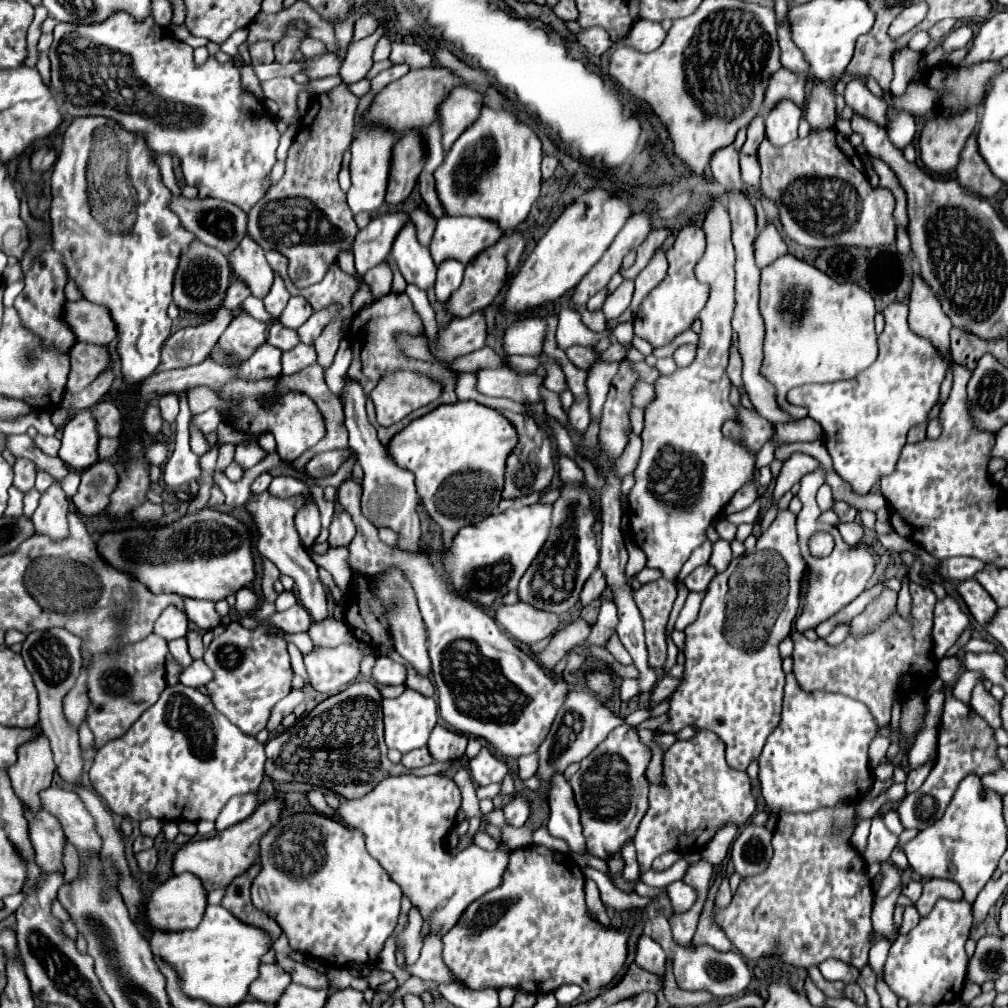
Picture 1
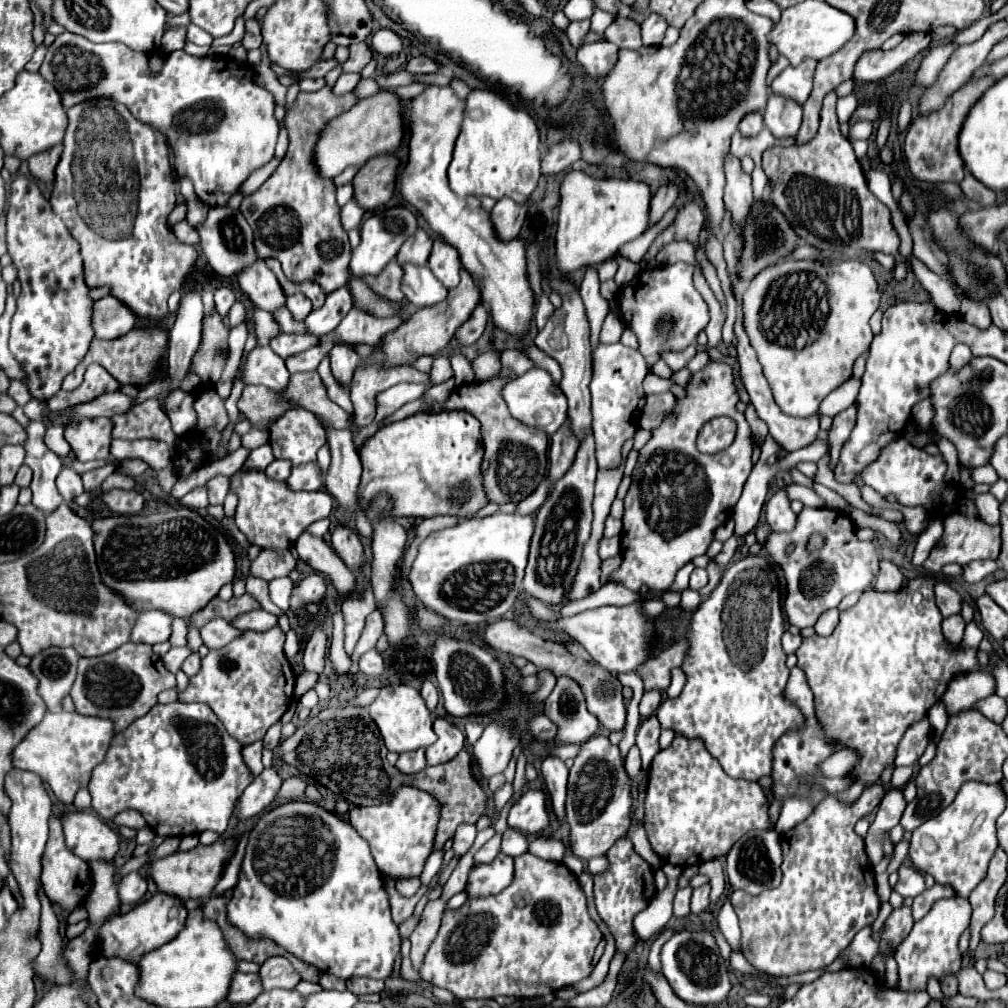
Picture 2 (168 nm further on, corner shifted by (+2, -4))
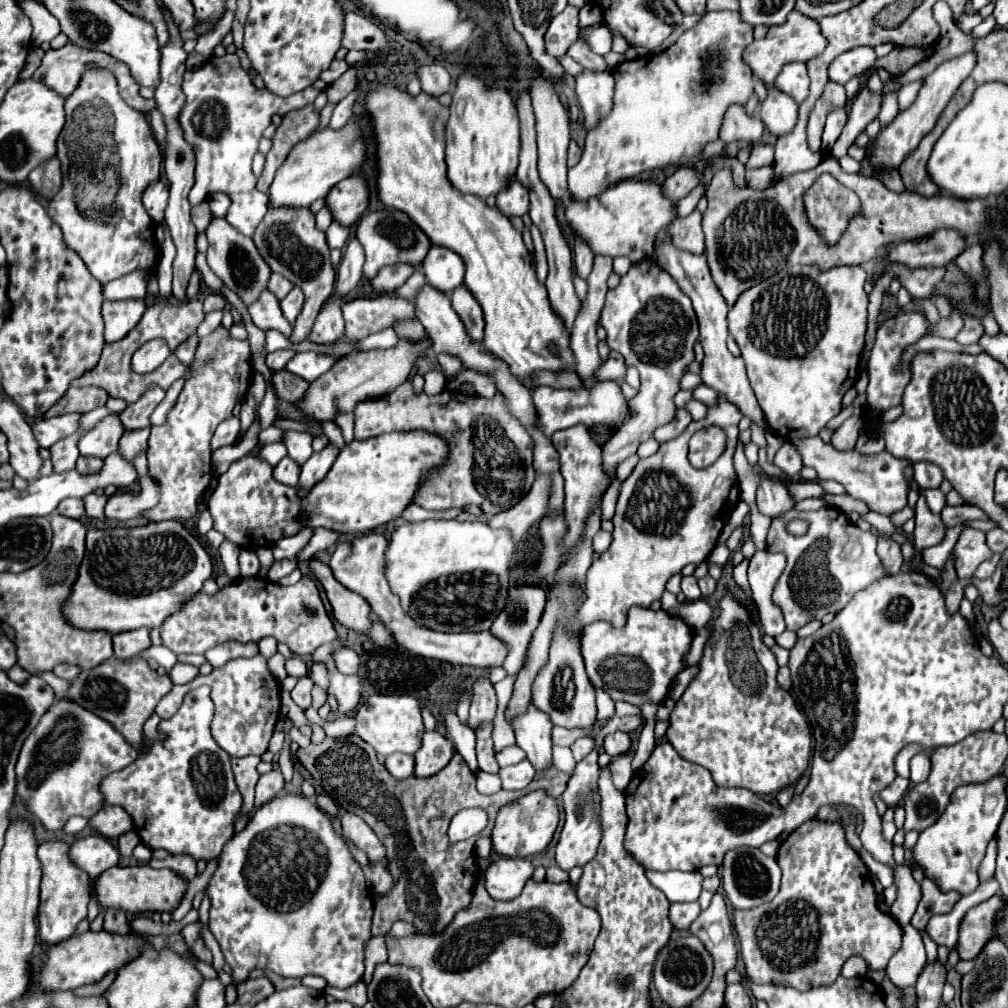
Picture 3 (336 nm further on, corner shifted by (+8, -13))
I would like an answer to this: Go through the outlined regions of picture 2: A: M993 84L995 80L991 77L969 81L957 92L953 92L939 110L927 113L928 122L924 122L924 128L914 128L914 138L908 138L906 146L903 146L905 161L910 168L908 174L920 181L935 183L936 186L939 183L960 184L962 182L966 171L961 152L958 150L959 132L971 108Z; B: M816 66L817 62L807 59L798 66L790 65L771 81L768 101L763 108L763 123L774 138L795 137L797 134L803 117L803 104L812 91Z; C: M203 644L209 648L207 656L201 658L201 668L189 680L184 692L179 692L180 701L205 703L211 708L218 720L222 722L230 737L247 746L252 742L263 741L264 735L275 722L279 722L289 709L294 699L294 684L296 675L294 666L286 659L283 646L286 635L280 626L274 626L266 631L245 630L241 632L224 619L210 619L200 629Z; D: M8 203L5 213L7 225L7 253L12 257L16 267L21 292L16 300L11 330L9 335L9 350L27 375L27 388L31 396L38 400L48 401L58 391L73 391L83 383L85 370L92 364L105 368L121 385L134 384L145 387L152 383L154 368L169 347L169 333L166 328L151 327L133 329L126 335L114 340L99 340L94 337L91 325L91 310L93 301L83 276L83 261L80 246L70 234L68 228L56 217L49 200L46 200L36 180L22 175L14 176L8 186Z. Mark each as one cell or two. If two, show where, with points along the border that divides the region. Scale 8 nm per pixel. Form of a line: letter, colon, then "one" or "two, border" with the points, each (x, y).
A: one
B: two, border (769, 93), (788, 96), (802, 105)
C: two, border (242, 632), (223, 647), (210, 650)
D: two, border (94, 337), (90, 341), (81, 360), (61, 381), (61, 388)

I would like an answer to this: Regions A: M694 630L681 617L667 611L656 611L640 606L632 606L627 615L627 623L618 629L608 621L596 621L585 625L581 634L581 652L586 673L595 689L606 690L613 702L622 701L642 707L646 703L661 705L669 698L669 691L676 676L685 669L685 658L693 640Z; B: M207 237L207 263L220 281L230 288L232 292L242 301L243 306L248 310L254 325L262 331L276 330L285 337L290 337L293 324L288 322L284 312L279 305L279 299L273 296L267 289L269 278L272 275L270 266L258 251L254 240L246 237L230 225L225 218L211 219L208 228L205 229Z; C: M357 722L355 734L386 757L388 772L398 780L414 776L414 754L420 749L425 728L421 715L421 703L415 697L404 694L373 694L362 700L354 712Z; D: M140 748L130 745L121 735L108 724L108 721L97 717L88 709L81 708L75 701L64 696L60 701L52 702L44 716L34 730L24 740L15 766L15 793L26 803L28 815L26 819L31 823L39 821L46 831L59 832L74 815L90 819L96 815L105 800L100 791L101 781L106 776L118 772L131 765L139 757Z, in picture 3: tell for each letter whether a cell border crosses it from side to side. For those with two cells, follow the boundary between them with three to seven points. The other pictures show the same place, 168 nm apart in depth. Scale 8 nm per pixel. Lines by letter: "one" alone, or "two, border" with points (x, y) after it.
A: one
B: two, border (266, 289), (257, 299), (246, 308)
C: two, border (385, 756), (392, 753), (405, 753), (412, 756)
D: one

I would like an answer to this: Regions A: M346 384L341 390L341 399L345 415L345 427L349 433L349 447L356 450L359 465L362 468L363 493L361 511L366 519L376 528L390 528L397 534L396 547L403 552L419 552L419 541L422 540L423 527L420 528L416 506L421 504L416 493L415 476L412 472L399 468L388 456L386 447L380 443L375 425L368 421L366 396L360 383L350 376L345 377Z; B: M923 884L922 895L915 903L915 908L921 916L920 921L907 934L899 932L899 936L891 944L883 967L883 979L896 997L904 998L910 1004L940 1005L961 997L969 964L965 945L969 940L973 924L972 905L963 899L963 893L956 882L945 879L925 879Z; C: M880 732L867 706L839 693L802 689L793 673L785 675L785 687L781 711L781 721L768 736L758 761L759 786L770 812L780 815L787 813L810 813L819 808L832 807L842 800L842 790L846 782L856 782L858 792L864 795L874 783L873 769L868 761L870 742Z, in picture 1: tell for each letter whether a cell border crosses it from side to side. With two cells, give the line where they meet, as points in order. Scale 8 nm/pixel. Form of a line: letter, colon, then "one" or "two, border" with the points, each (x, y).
A: one
B: two, border (962, 899), (953, 900), (941, 897), (921, 917)
C: one

